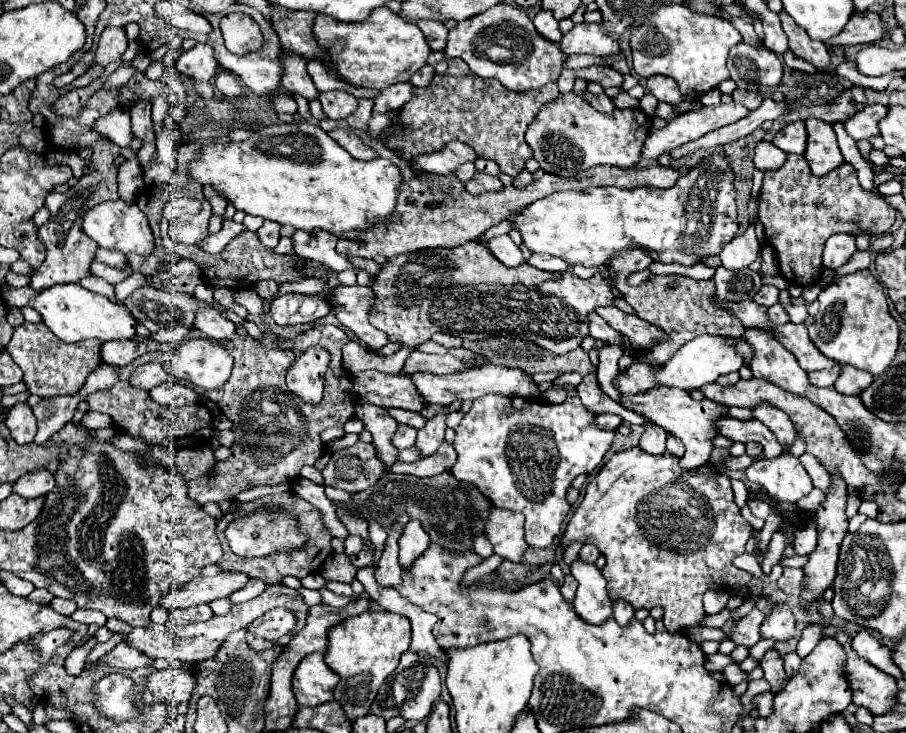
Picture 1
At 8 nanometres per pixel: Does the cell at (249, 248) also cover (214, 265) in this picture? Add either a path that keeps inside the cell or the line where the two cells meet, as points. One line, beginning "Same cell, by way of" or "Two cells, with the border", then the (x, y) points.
Same cell, by way of (237, 261)

